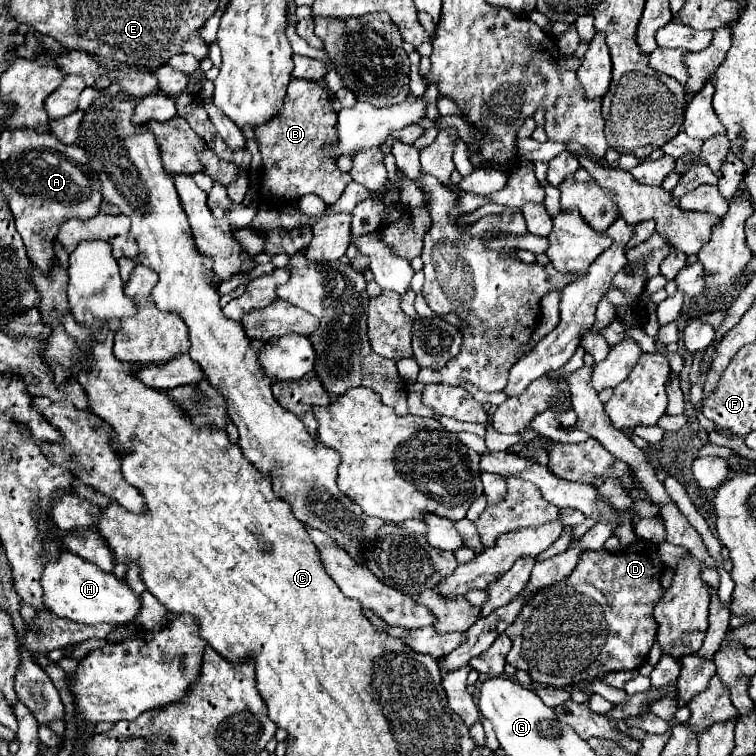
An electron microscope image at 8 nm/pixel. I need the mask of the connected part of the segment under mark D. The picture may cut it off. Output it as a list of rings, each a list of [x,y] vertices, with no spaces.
[[[645,539],[635,541],[631,547],[621,551],[585,551],[579,555],[573,573],[551,587],[537,591],[521,609],[515,623],[505,631],[513,643],[507,655],[507,663],[527,671],[533,681],[559,689],[573,689],[581,681],[593,681],[605,677],[611,671],[633,671],[639,669],[649,655],[651,645],[657,637],[657,623],[653,607],[663,595],[661,575],[665,571],[659,559],[657,545]]]

